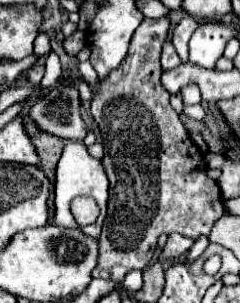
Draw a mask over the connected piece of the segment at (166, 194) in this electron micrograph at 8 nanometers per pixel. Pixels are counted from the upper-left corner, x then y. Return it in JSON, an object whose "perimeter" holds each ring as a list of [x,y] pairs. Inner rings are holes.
{"perimeter":[[[144,19],[136,29],[126,61],[118,69],[106,75],[106,79],[98,81],[98,93],[92,97],[92,117],[100,127],[104,159],[102,165],[110,179],[110,201],[108,215],[102,225],[100,235],[100,257],[98,265],[92,271],[96,279],[112,279],[116,283],[124,281],[124,275],[132,269],[144,271],[154,255],[158,235],[180,233],[190,239],[198,239],[200,235],[208,235],[212,225],[224,215],[218,183],[206,177],[204,157],[200,149],[190,141],[178,113],[170,107],[170,93],[162,87],[160,75],[160,51],[166,41],[170,27],[170,19]]]}

